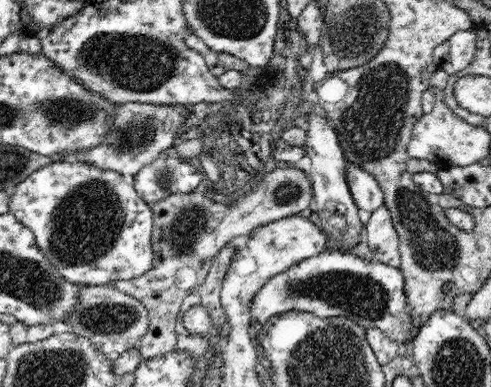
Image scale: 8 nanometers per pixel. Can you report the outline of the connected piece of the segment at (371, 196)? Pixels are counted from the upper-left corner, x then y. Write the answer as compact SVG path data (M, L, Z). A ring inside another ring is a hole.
M347 162L346 179L357 207L374 213L385 204L385 195L374 176L358 164Z

